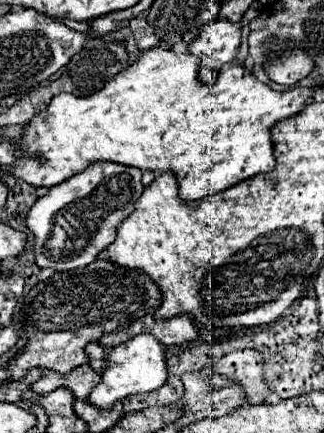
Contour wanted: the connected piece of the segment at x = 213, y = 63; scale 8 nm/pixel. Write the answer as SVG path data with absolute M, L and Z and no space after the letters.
M214 18L210 24L206 24L200 34L196 36L196 40L188 46L188 52L192 52L194 56L200 58L200 78L202 82L206 84L214 84L216 82L216 76L218 76L218 70L226 64L226 62L232 62L238 54L238 48L240 48L240 22L230 22L226 18Z

